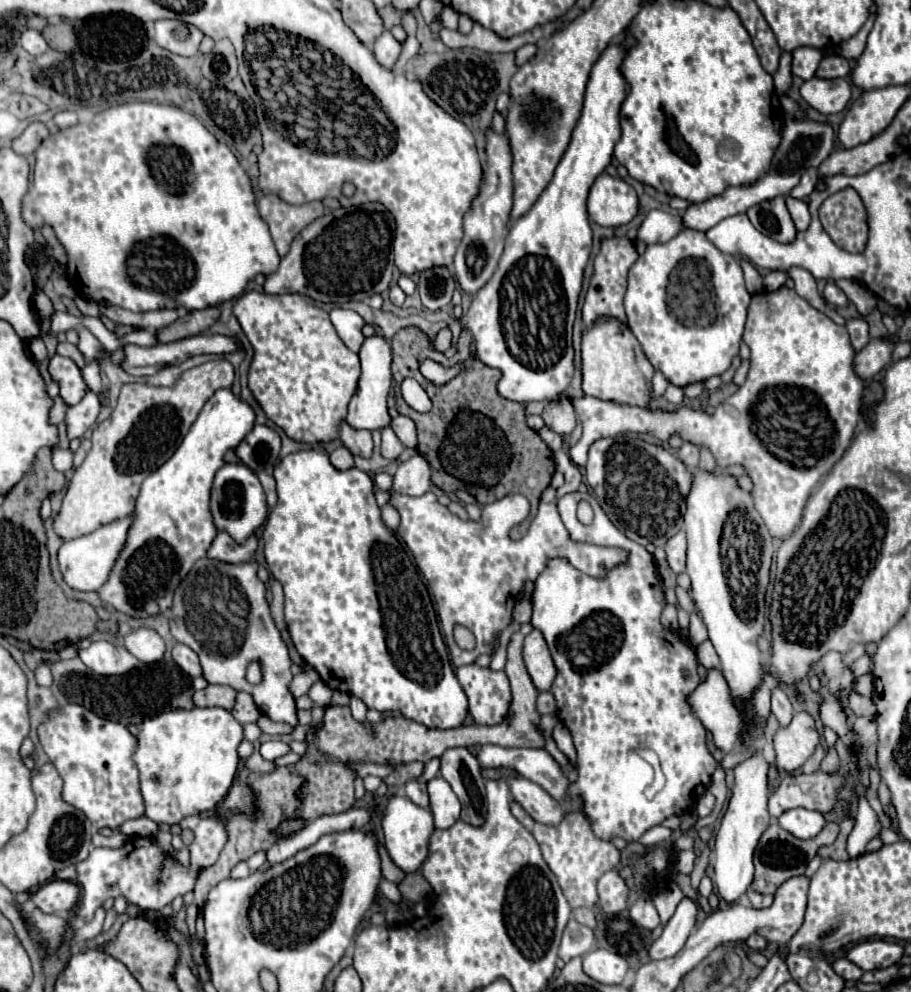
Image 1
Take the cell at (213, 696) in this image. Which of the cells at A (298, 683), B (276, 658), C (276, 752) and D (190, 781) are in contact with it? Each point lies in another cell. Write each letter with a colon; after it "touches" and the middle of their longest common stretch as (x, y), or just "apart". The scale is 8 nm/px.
A: apart
B: touches (224, 684)
C: apart
D: touches (213, 706)

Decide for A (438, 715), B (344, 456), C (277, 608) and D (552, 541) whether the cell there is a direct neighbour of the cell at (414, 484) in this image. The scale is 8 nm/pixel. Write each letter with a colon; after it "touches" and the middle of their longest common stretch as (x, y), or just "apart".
A: touches (375, 498)
B: apart
C: apart
D: touches (408, 495)

